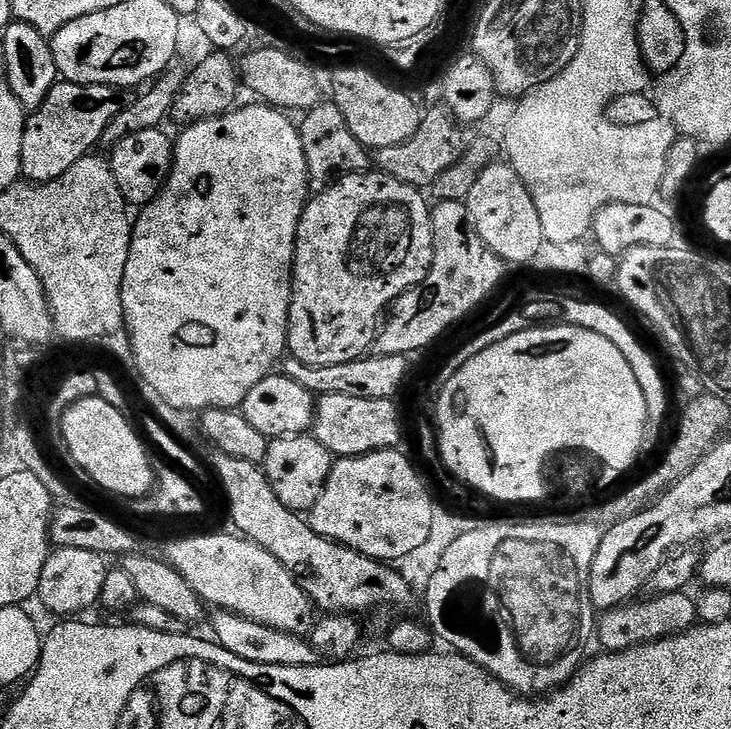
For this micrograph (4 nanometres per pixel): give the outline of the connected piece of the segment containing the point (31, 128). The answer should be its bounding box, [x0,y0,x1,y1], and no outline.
[20,82,126,184]

